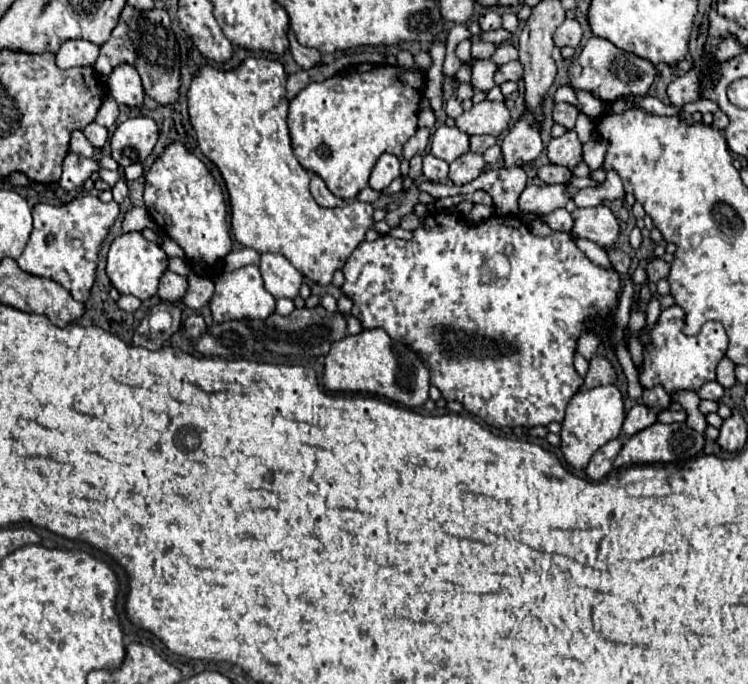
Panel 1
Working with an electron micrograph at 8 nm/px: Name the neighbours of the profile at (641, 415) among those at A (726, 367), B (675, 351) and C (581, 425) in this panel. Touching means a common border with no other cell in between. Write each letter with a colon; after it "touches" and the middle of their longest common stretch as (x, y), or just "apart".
A: apart
B: apart
C: touches (622, 424)

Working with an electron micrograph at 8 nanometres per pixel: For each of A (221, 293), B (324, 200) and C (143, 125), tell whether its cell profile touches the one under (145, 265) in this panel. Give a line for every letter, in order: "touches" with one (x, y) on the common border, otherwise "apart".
A: apart
B: apart
C: apart

